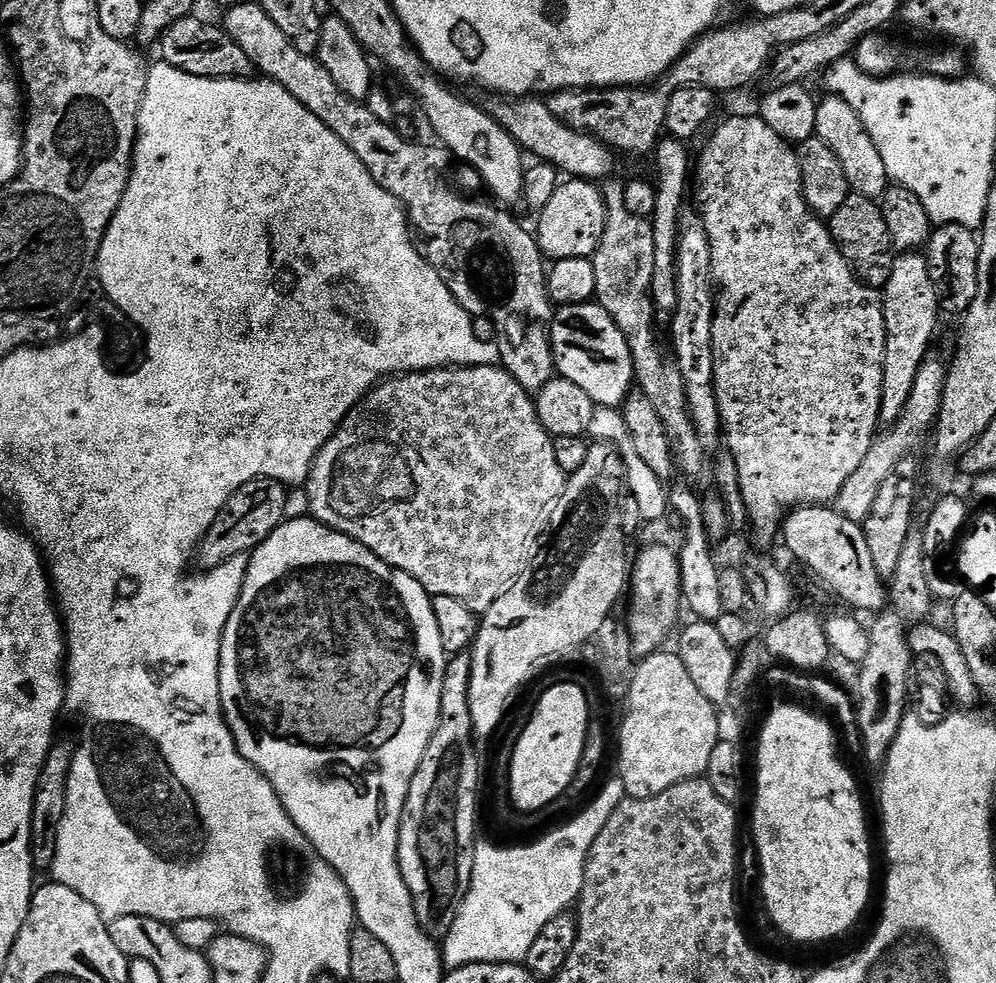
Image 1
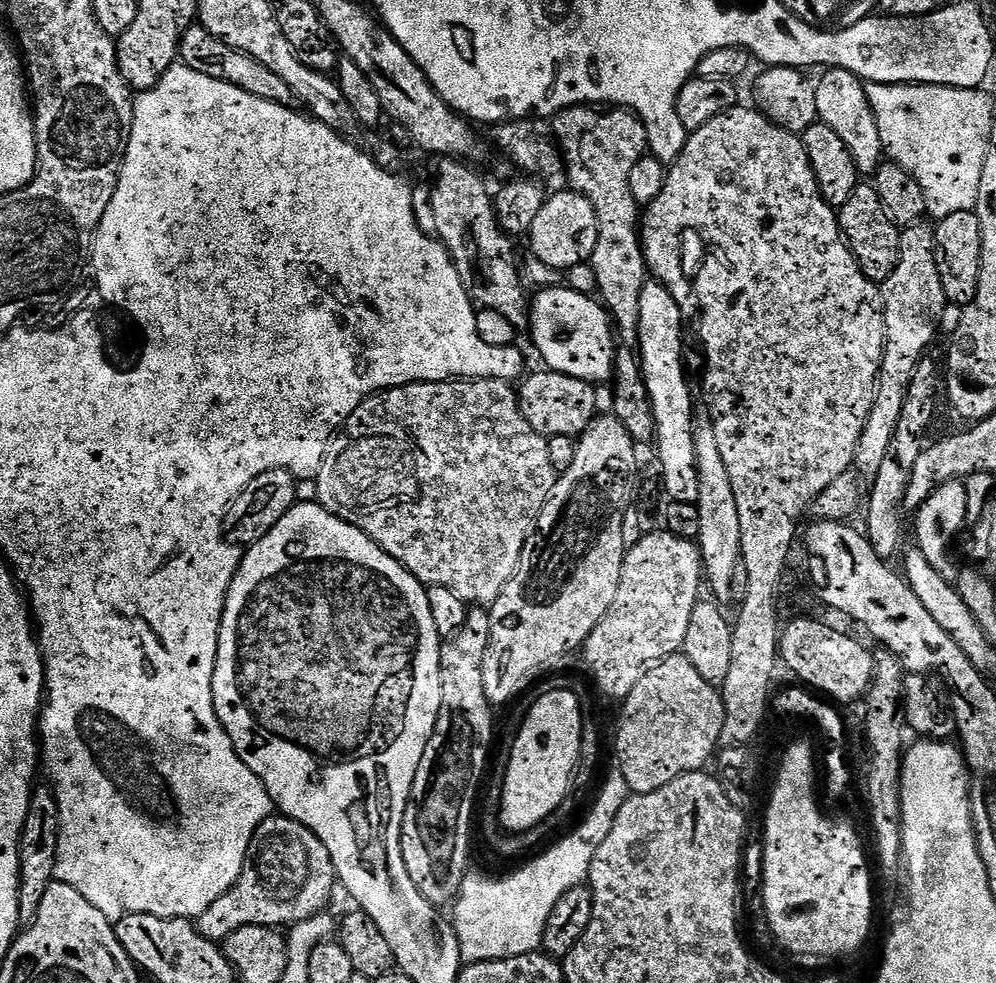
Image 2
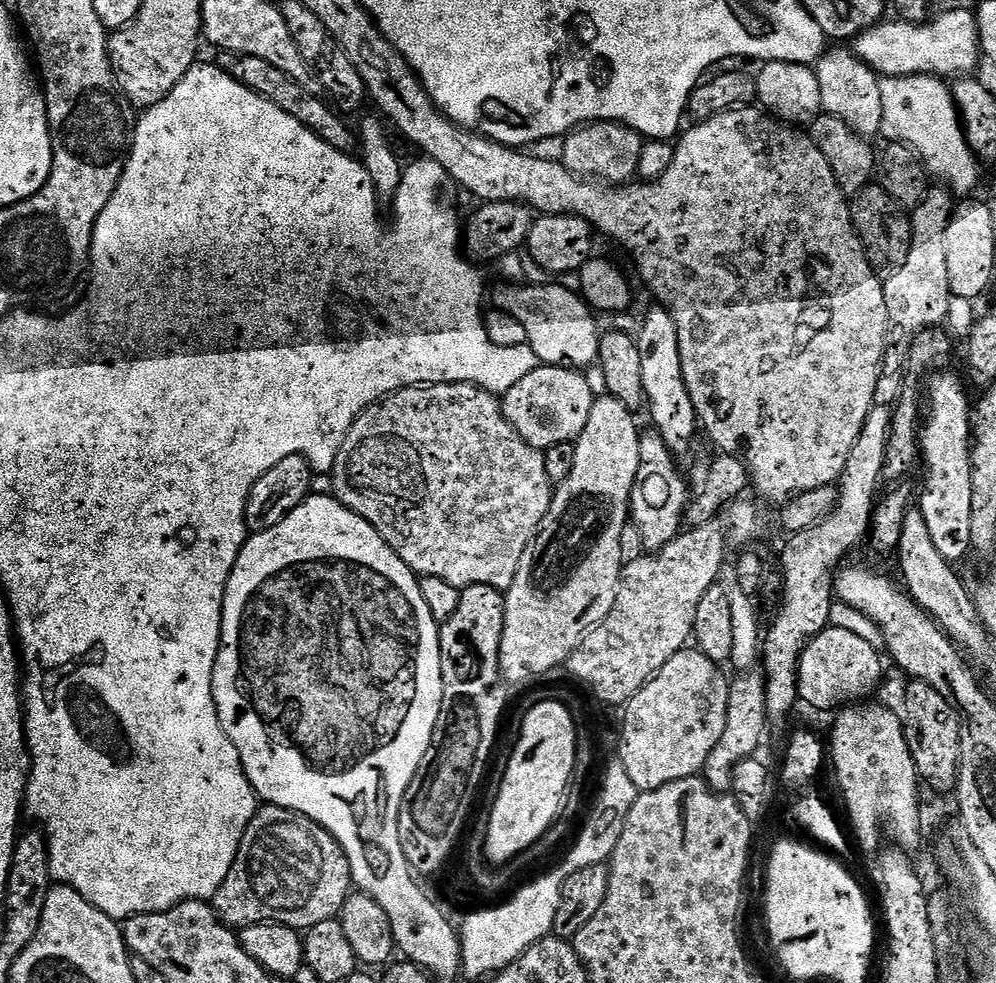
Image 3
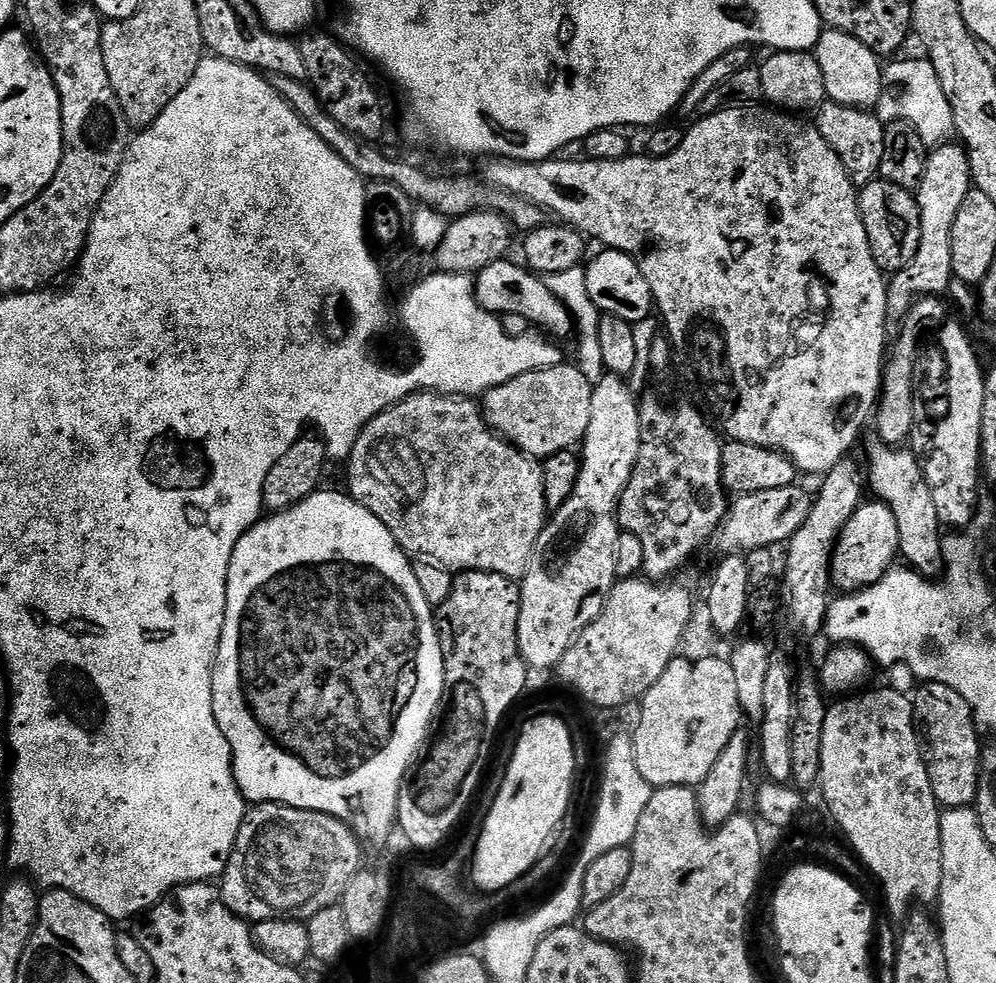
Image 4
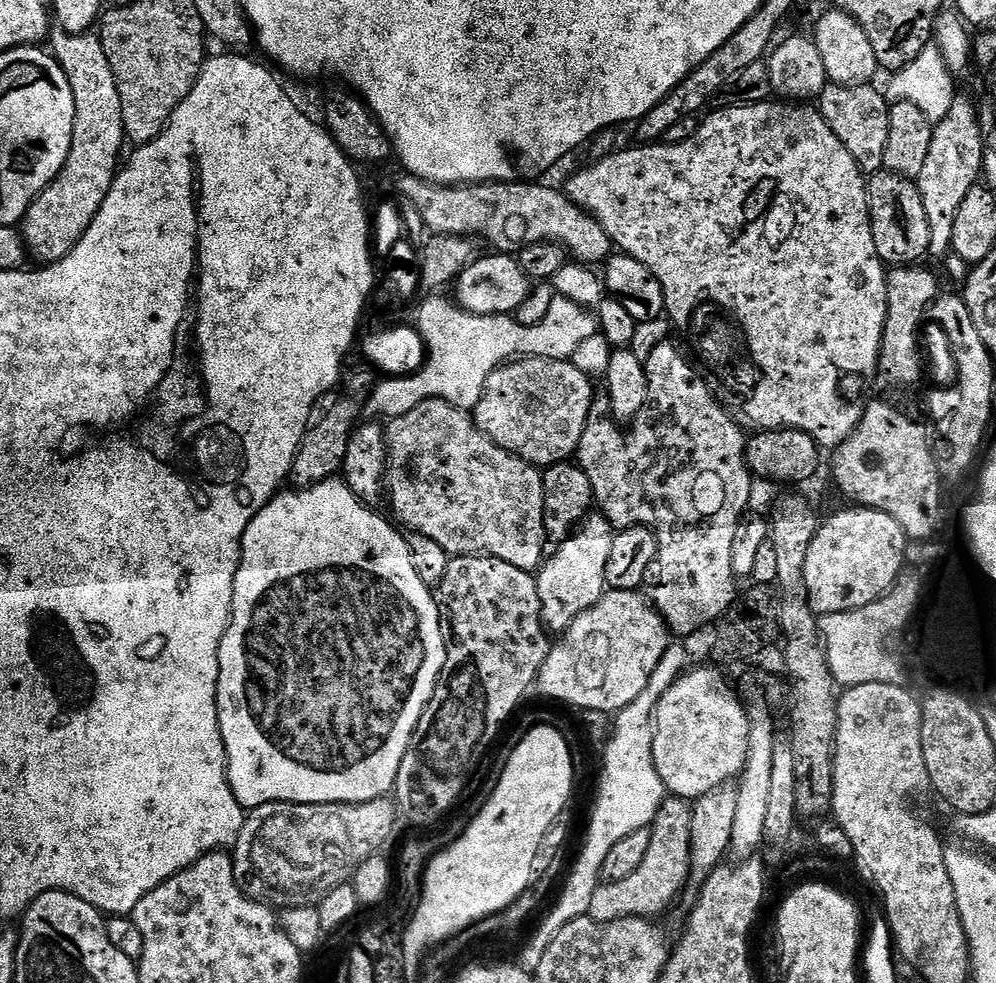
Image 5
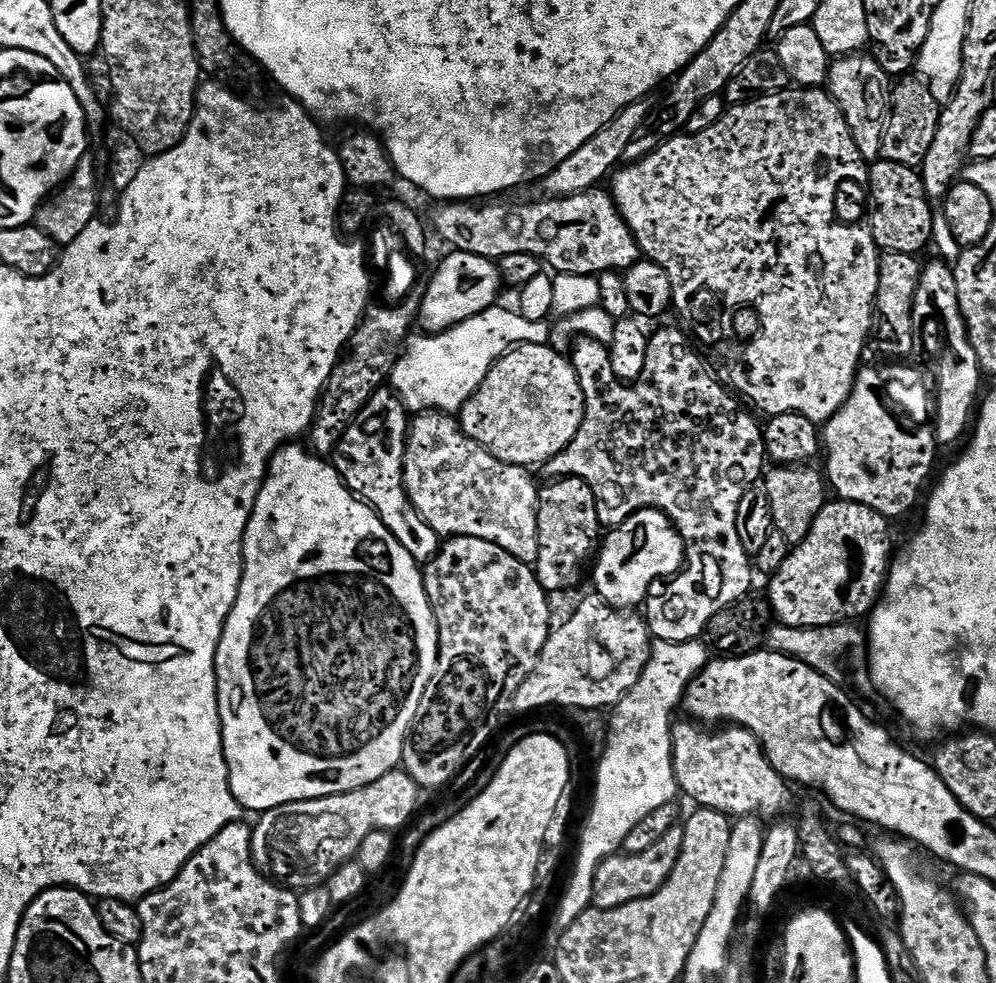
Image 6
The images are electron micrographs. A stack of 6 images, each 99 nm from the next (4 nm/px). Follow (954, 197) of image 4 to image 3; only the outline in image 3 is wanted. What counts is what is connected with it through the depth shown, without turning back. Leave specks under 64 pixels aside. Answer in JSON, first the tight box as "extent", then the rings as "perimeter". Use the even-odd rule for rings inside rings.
{"extent":[883,187,954,334],"perimeter":[[[933,187],[925,195],[922,203],[911,209],[912,245],[910,246],[910,255],[906,257],[906,262],[901,268],[896,269],[895,272],[887,273],[886,279],[883,281],[889,325],[893,329],[901,328],[902,331],[908,332],[907,334],[915,334],[927,328],[943,325],[948,319],[950,302],[953,298],[950,290],[950,270],[946,270],[946,226],[950,226],[954,196],[951,191],[945,190],[943,187],[935,188]]]}

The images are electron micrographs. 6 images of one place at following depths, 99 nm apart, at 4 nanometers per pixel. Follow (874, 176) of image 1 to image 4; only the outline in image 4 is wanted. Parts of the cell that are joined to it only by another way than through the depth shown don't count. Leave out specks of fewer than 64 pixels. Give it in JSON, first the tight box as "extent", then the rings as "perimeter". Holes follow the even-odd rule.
{"extent":[814,27,884,109],"perimeter":[[[825,27],[816,43],[814,55],[818,66],[822,66],[824,95],[827,99],[851,108],[875,109],[882,94],[884,73],[881,57],[872,52],[870,46],[858,42],[858,38],[842,30]]]}

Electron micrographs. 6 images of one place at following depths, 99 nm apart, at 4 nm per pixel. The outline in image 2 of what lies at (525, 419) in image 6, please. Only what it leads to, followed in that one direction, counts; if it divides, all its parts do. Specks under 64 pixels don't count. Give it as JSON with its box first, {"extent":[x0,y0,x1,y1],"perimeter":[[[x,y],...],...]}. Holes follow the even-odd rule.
{"extent":[519,371,598,438],"perimeter":[[[543,371],[534,373],[532,377],[529,375],[519,385],[520,409],[526,422],[530,422],[530,426],[534,426],[534,430],[538,430],[538,434],[542,434],[546,438],[553,436],[579,437],[581,432],[585,432],[592,425],[598,415],[595,408],[593,385],[587,384],[585,380],[570,378],[561,372]]]}

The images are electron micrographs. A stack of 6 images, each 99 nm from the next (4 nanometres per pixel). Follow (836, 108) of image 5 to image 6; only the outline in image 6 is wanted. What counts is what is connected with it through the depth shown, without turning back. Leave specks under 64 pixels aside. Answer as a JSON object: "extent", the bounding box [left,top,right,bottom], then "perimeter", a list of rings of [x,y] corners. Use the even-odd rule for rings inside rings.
{"extent":[826,54,890,162],"perimeter":[[[857,54],[831,61],[826,81],[826,91],[832,101],[842,110],[854,138],[854,146],[866,162],[875,162],[882,157],[882,142],[886,121],[890,115],[890,77],[882,70],[875,55]]]}

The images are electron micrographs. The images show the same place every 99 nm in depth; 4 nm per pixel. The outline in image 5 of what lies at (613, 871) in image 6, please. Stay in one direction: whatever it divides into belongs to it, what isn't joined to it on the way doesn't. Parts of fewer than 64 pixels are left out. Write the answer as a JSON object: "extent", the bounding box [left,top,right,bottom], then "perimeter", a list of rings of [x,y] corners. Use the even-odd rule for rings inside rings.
{"extent":[588,798,692,922],"perimeter":[[[679,798],[665,799],[664,804],[658,810],[656,817],[652,819],[650,836],[650,850],[646,850],[646,858],[638,862],[638,870],[630,874],[625,880],[614,880],[601,883],[594,890],[594,898],[590,898],[588,914],[591,920],[598,922],[614,922],[631,916],[643,916],[645,918],[660,918],[664,911],[676,900],[676,895],[684,888],[684,883],[689,883],[692,870],[692,842],[690,840],[690,822],[692,821],[692,808],[689,801]]]}

